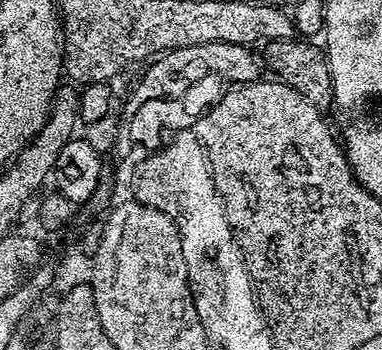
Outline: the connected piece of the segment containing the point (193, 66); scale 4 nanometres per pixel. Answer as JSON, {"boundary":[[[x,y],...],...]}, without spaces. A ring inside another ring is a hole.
{"boundary":[[[204,42],[186,46],[183,49],[163,52],[157,56],[139,79],[128,99],[129,112],[151,99],[164,98],[177,101],[184,96],[194,84],[206,77],[220,74],[226,85],[244,86],[257,82],[265,72],[266,64],[263,56],[255,48],[234,45],[232,42]]]}

